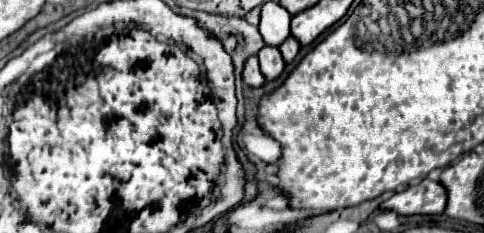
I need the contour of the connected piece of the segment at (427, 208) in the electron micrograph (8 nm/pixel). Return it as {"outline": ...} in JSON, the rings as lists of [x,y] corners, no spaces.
{"outline":[[[427,177],[427,179],[419,181],[417,185],[411,185],[405,191],[395,193],[391,199],[383,201],[381,209],[391,209],[391,211],[397,211],[399,215],[439,215],[445,211],[445,205],[447,205],[445,187],[439,181],[431,181]]]}

